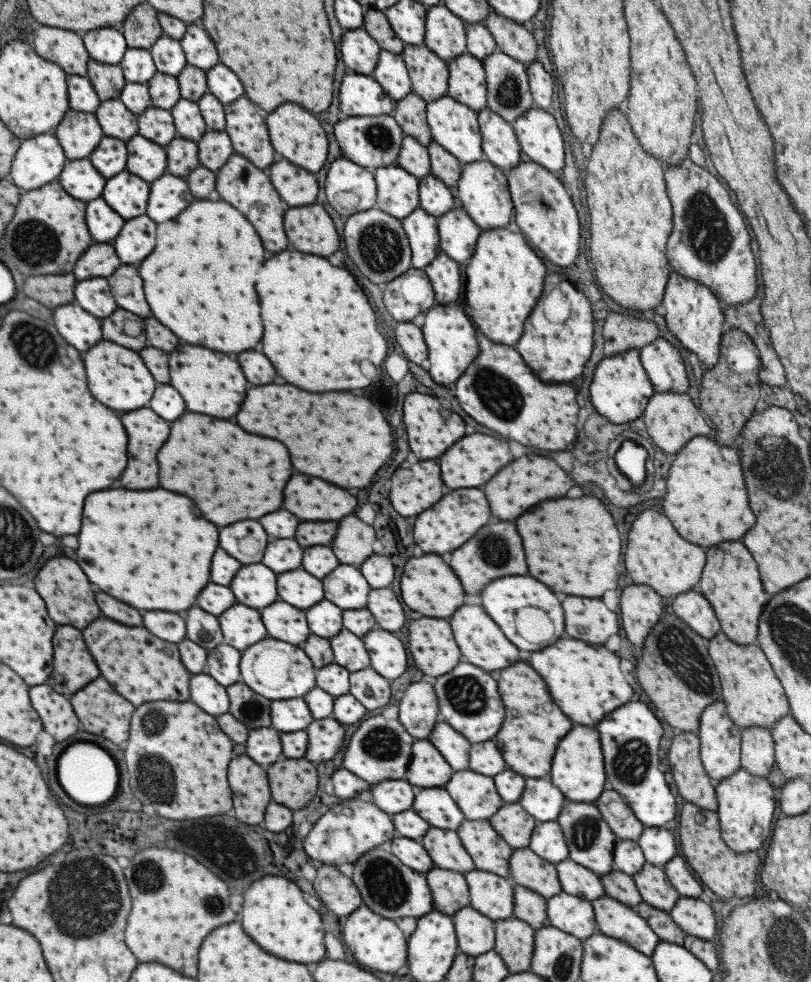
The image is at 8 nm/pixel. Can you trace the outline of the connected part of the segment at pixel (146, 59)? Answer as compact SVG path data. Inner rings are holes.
M126 48L118 65L126 83L145 84L156 72L150 52L140 48Z

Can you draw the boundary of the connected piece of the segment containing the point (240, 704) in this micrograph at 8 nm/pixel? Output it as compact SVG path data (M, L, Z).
M241 680L224 686L228 697L228 713L247 728L269 727L270 701L258 696Z

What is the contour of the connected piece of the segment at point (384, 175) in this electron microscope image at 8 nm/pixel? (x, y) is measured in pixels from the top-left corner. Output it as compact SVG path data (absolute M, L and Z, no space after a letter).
M395 165L372 170L376 185L373 208L401 221L418 207L418 179Z

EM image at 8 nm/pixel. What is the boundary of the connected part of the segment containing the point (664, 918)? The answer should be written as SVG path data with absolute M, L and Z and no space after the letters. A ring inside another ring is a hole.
M641 902L635 906L635 912L649 925L659 940L682 945L686 934L669 918L668 911L657 910Z

